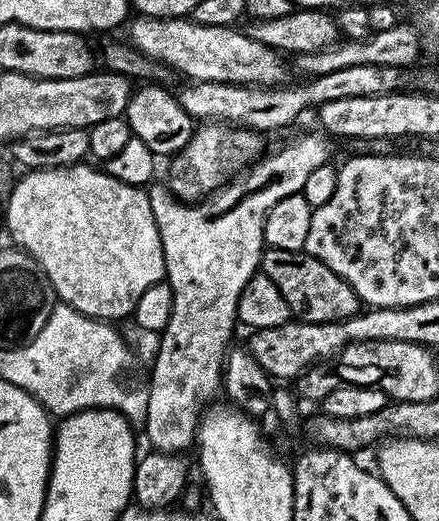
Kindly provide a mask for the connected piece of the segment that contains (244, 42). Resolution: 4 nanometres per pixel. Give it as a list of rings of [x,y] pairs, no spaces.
[[[136,16],[127,27],[131,45],[148,58],[158,60],[192,82],[217,82],[235,86],[285,85],[288,66],[285,55],[266,44],[258,44],[243,29],[207,26],[183,18]]]

